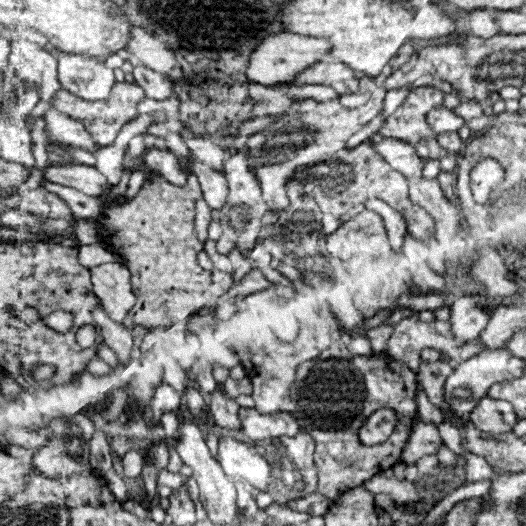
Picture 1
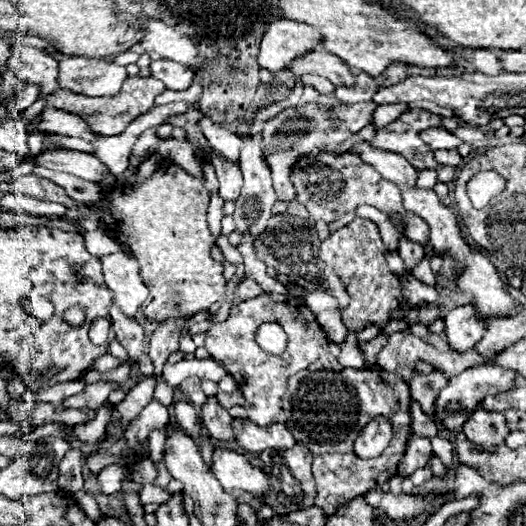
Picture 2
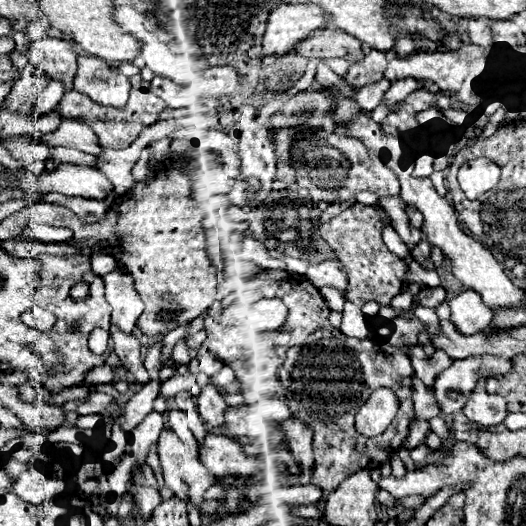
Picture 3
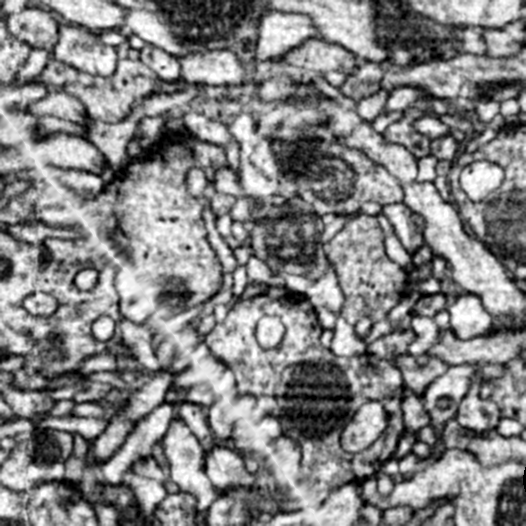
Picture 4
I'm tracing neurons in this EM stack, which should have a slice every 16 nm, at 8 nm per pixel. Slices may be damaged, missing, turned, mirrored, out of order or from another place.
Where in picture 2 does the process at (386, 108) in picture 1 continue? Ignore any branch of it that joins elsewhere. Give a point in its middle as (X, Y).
(384, 114)

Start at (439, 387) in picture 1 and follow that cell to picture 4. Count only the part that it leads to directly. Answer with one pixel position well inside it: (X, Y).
(417, 378)

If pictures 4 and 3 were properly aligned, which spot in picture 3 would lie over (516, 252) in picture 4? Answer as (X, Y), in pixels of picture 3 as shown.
(514, 251)

